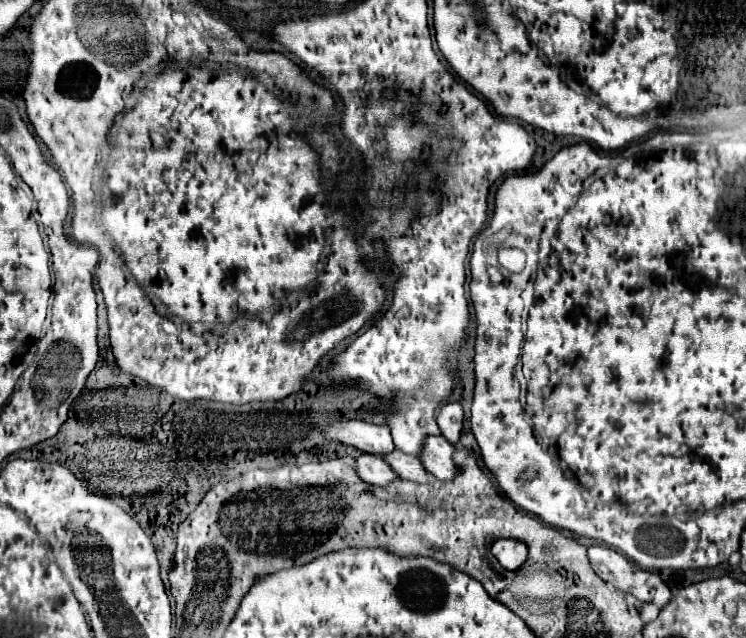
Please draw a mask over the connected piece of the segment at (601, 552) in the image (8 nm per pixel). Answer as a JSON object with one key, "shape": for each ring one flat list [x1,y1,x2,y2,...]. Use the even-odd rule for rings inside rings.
{"shape":[[592,545,588,547,588,561,600,579,644,603,654,603,658,609,662,609,672,597,668,585,656,573,638,569,638,565,614,549]]}

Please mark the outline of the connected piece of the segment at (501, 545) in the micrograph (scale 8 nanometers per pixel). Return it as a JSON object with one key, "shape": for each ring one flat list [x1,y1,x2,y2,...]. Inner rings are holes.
{"shape":[[496,539,490,547,490,553,506,567,506,569,518,569,524,563,524,557,528,553,526,545,516,539]]}

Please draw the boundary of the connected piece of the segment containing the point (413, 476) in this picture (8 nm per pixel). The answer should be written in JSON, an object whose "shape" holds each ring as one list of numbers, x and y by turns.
{"shape":[[394,449,392,453,384,453,382,459,396,471,396,475,400,479,410,479,410,481,418,481,418,483,426,483,430,479,426,469,422,469,420,461,414,455,406,455,406,453]]}

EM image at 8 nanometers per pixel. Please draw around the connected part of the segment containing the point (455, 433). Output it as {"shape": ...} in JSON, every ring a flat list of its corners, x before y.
{"shape":[[446,403,440,413,438,413,438,427,442,431,442,435,456,445,460,439,460,431,462,431,462,405,460,403]]}

